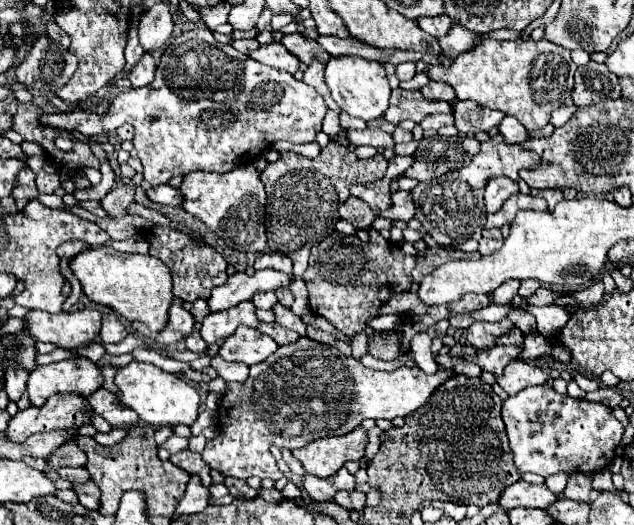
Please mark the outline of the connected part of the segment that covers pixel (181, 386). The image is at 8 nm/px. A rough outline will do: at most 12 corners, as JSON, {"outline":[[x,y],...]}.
{"outline":[[153,364],[117,370],[115,398],[149,426],[191,426],[197,388]]}

